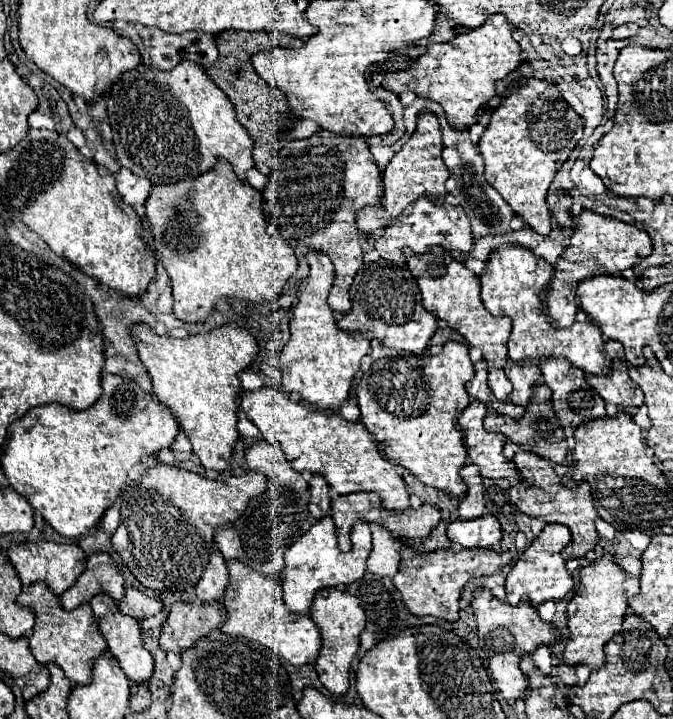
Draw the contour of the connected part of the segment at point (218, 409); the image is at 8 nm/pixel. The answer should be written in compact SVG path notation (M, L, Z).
M135 325L131 335L139 349L139 359L149 371L155 397L171 409L181 429L193 445L193 453L207 471L225 471L231 465L233 447L239 439L237 411L243 391L239 373L243 373L259 353L253 335L237 325L223 325L207 335L187 339L159 337L147 325Z

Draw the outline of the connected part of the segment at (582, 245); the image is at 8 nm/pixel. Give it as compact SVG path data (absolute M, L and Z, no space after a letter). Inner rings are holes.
M581 211L577 217L577 229L571 237L569 247L563 251L555 265L555 275L547 287L547 309L549 317L557 327L571 327L575 323L577 307L575 307L575 291L577 285L593 275L621 275L621 271L635 267L643 257L649 257L653 251L651 239L643 229L635 225L597 215L593 211ZM615 223L615 225L613 225Z

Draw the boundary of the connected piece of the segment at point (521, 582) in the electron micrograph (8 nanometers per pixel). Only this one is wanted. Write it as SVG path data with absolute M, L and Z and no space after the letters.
M545 525L539 537L519 555L515 567L509 571L505 589L507 601L517 605L521 599L527 599L533 607L539 607L545 601L561 601L573 589L573 577L565 569L565 561L561 557L561 549L569 543L571 533L565 525Z

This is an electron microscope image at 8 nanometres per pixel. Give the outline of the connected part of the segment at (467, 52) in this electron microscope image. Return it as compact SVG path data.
M497 13L491 15L491 19L479 29L461 33L449 43L429 45L427 51L409 69L397 73L381 69L373 73L373 79L377 81L379 87L387 91L393 93L411 91L419 97L437 101L445 109L449 125L455 131L463 131L469 125L477 123L479 109L495 95L495 83L507 77L519 65L521 65L521 47L513 39L513 27L501 13Z

